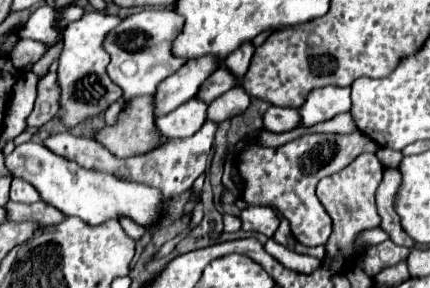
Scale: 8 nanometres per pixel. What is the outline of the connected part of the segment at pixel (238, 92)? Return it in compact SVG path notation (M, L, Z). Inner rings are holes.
M236 85L234 89L226 91L224 95L220 95L218 99L214 99L210 103L208 119L222 123L226 119L232 119L232 117L244 113L248 105L250 105L250 95L240 85Z

